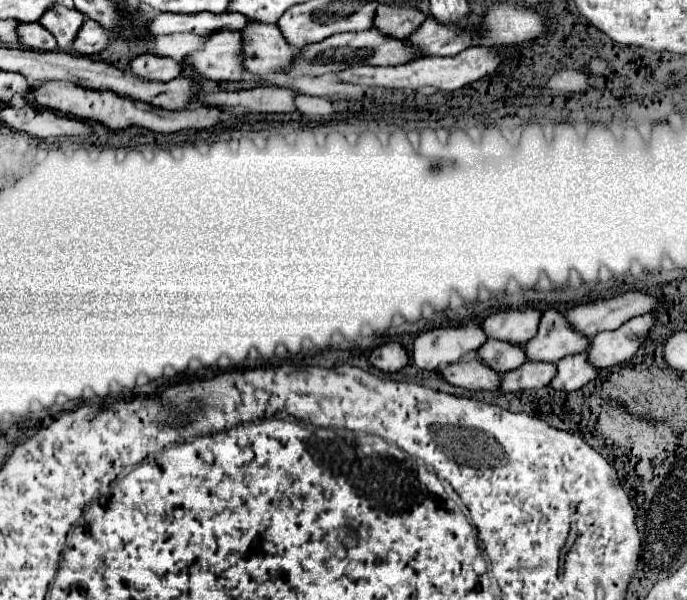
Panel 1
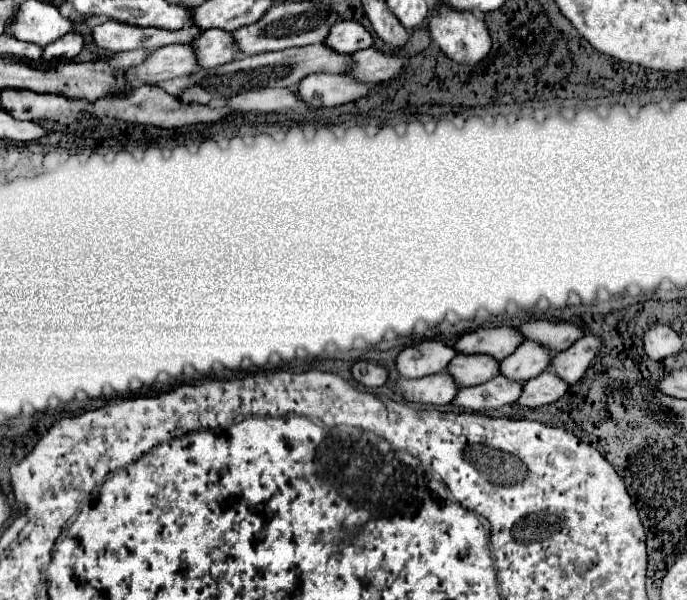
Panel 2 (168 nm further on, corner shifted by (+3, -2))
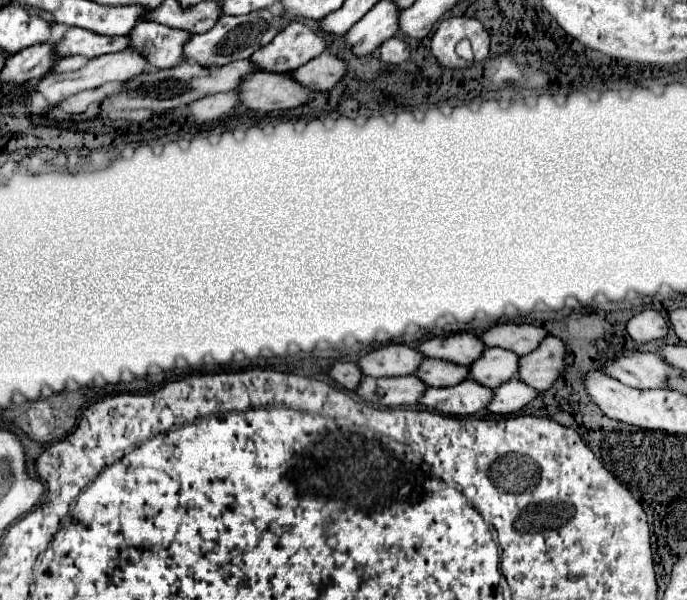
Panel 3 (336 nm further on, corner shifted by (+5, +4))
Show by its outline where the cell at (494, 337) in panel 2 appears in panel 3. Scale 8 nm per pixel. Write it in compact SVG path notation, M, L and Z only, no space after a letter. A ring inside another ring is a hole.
M455 333L449 337L433 337L423 341L417 351L423 357L449 361L455 365L471 365L473 359L477 359L483 353L485 345L469 333Z

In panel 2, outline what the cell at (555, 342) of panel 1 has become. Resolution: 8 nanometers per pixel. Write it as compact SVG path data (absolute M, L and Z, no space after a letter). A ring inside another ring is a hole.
M523 341L513 355L501 361L501 375L509 379L527 381L547 371L551 357L553 357L553 351L547 353L543 345L535 345L535 341Z

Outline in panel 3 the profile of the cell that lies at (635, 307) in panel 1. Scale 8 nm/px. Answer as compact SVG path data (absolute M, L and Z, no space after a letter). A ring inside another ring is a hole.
M495 325L489 331L485 331L479 339L485 343L485 347L501 347L507 351L513 351L515 355L527 355L531 353L547 335L545 329L535 325Z

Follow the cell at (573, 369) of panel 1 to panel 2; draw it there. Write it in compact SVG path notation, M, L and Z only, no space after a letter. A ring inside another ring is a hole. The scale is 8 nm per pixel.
M545 371L539 377L533 377L531 381L525 383L523 395L519 397L519 405L523 407L539 407L539 405L547 405L557 401L559 397L563 397L569 391L567 381L559 381L559 377L555 377L555 373Z

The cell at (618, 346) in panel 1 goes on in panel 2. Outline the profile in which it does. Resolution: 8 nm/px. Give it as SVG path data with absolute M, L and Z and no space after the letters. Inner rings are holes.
M589 333L577 339L569 349L557 353L551 361L551 369L561 379L573 385L585 375L585 371L591 367L593 359L601 353L601 349L603 349L603 339L599 335Z

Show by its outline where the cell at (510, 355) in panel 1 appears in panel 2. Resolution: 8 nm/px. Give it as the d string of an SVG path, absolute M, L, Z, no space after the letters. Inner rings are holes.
M459 353L459 357L455 357L449 363L449 373L455 377L459 387L469 387L497 377L499 363L491 361L491 357L479 357L479 355L463 357L463 353Z

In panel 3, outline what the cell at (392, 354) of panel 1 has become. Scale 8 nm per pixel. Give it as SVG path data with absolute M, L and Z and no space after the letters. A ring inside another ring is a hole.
M335 361L329 367L329 377L335 383L339 383L341 387L345 387L347 391L353 391L359 385L359 381L361 381L361 371L357 371L357 365L353 365L353 363Z

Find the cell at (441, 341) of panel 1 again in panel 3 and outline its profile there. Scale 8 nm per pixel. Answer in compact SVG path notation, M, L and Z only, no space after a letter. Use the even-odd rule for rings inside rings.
M387 345L363 355L357 367L363 377L399 377L411 375L421 361L421 355L407 345Z

